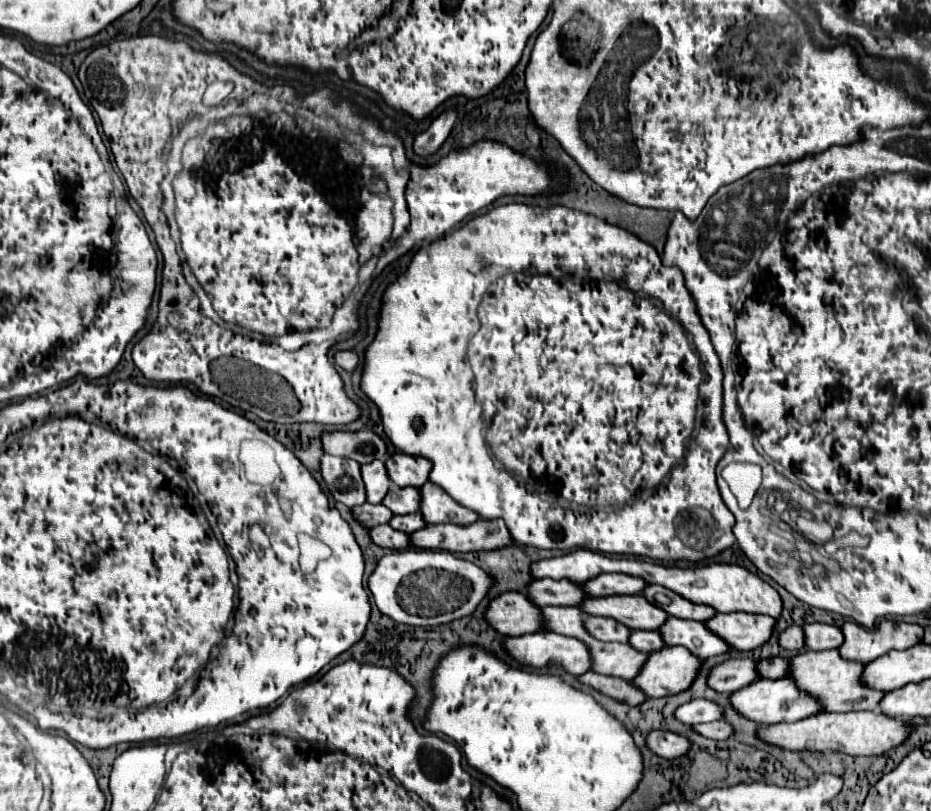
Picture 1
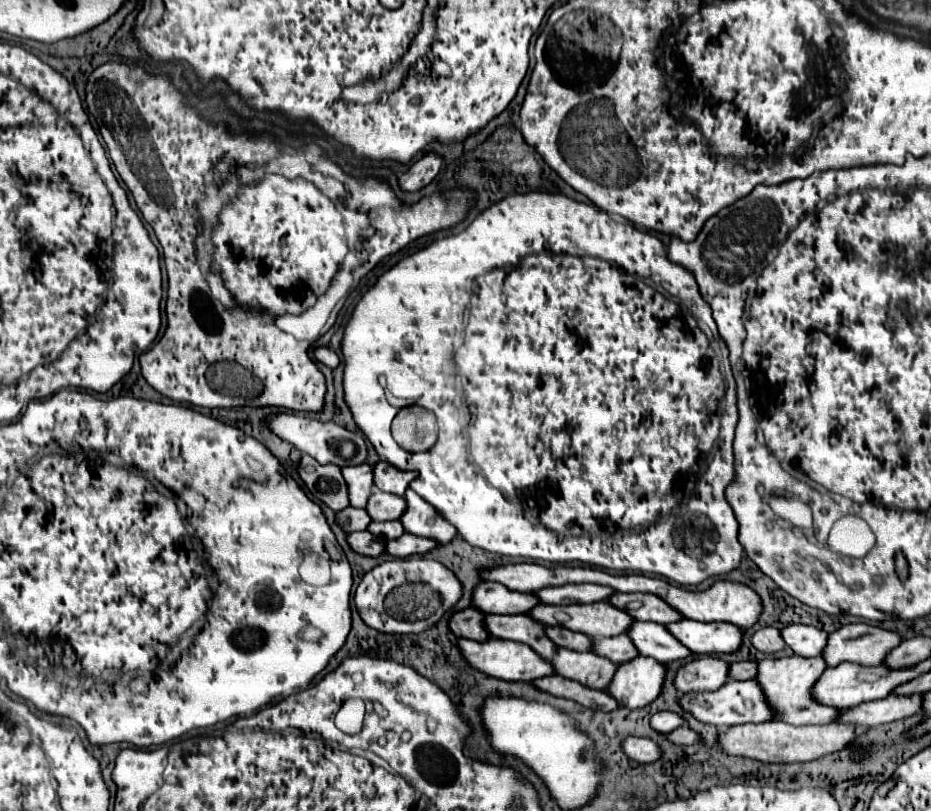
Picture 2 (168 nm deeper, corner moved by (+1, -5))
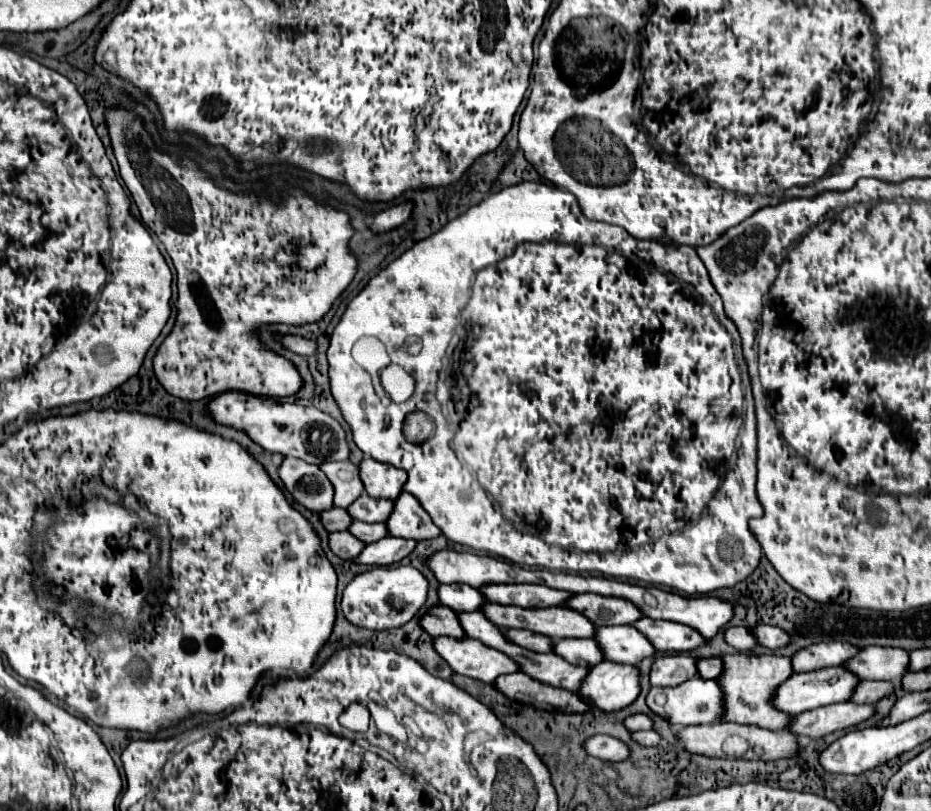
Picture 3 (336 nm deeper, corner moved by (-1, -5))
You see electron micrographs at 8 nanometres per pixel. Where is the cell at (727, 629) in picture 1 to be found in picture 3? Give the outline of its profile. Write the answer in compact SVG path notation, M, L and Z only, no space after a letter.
M639 619L633 627L637 627L641 633L649 637L649 641L659 651L693 651L697 647L707 645L707 639L693 631L693 627L685 627L681 623L669 623L669 621L655 621L655 619Z

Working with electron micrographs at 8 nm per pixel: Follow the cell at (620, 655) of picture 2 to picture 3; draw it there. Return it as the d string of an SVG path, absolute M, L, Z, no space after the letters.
M561 639L555 643L555 653L573 665L599 665L605 653L595 639Z

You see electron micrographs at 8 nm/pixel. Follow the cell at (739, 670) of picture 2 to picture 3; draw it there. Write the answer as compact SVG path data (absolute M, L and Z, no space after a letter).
M711 657L711 659L699 661L699 671L701 671L701 677L705 677L705 679L719 679L723 669L725 669L725 665L723 665L721 657Z

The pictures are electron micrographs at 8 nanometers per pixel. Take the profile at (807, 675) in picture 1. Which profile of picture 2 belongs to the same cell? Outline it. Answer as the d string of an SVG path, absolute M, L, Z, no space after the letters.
M779 657L779 659L761 659L757 661L757 677L755 681L763 687L763 695L775 711L779 711L779 721L791 725L827 725L839 717L835 707L823 707L811 699L811 687L815 679L825 671L825 661L821 657Z

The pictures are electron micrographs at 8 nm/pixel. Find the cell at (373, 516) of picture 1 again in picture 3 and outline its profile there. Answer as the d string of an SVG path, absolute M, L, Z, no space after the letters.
M333 507L331 511L321 513L321 521L323 521L327 531L347 531L349 525L353 523L353 517L349 515L347 509Z

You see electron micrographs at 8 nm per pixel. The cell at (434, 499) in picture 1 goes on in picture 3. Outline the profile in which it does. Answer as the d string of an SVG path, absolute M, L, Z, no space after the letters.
M403 491L395 499L393 517L387 523L389 523L389 535L401 539L425 541L441 535L441 531L435 527L431 517L423 511L421 503L407 491Z

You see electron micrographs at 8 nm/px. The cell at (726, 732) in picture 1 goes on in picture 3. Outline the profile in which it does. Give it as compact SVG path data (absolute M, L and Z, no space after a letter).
M651 729L651 731L637 731L637 733L633 733L633 739L635 739L637 743L641 743L641 745L651 747L651 745L659 745L661 735L659 735L655 729Z

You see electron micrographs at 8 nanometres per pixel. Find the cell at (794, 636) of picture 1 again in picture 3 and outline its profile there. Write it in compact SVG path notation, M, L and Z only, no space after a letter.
M729 627L725 631L725 641L729 645L733 645L737 651L751 651L759 645L759 643L755 643L757 639L755 639L753 631L747 627Z

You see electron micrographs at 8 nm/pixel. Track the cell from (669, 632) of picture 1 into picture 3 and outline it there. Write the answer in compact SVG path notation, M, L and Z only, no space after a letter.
M633 625L599 627L595 639L597 643L601 643L607 661L615 663L639 665L643 659L653 657L657 653L653 643Z

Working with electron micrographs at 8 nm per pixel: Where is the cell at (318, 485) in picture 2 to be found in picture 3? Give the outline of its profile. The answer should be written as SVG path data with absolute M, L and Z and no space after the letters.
M287 457L279 467L279 475L285 483L285 489L307 509L321 513L333 507L335 489L319 465Z

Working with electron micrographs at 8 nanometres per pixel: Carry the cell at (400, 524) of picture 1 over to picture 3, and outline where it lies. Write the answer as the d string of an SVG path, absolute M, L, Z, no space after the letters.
M355 521L353 527L349 527L349 531L357 539L361 539L365 543L375 543L375 541L379 541L379 539L389 535L385 523L361 523L361 521Z

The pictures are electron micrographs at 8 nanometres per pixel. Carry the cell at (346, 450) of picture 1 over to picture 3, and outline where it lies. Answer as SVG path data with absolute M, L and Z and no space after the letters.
M227 391L209 403L209 411L219 423L231 425L235 429L245 429L255 443L271 453L307 459L307 463L317 465L327 461L347 461L351 455L343 427L317 407L303 407L299 403L271 403L263 397Z

